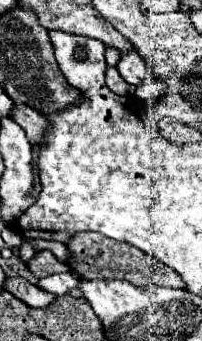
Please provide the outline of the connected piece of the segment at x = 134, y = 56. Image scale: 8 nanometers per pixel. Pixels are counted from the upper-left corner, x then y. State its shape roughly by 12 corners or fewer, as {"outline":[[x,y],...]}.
{"outline":[[136,49],[120,57],[118,73],[134,87],[148,79]]}

